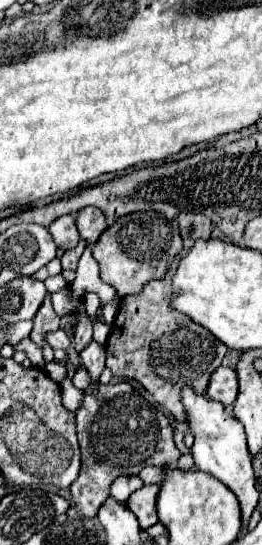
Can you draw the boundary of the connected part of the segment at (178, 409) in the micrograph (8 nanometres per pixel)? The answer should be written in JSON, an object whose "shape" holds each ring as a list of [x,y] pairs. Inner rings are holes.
{"shape":[[[170,266],[162,280],[152,280],[140,294],[122,298],[106,342],[106,364],[116,378],[138,380],[158,404],[174,414],[176,420],[184,422],[180,390],[192,386],[198,394],[204,394],[210,374],[222,364],[228,348],[224,348],[206,328],[200,328],[200,324],[172,308],[174,272],[176,268]]]}

